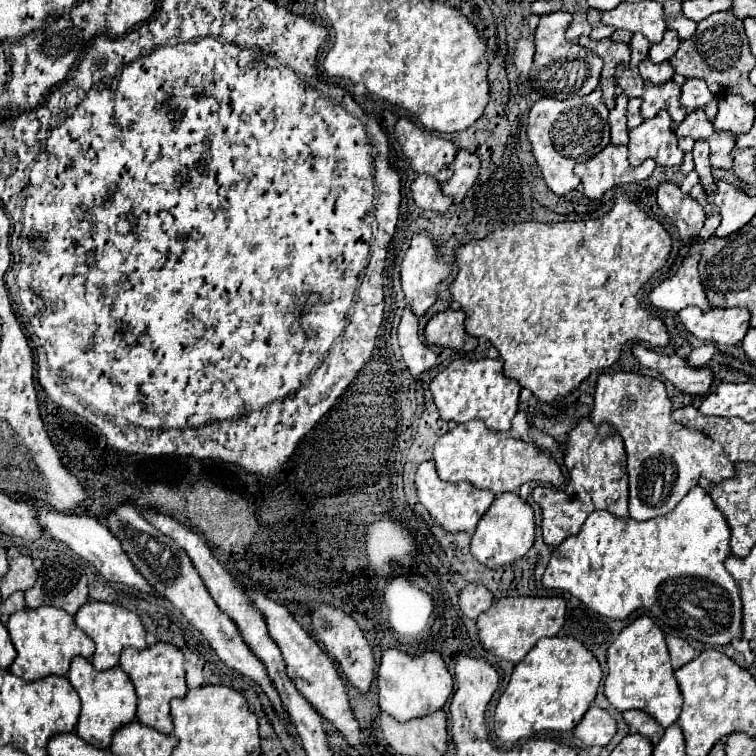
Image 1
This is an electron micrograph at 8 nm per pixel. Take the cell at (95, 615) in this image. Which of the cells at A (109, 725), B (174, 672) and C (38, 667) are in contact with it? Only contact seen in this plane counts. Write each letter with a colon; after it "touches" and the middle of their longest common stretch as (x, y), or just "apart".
A: touches (101, 670)
B: touches (130, 646)
C: touches (87, 635)

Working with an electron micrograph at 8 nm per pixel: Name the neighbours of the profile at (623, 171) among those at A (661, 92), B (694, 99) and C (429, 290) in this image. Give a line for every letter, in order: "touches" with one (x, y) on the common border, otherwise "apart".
A: apart
B: apart
C: apart

